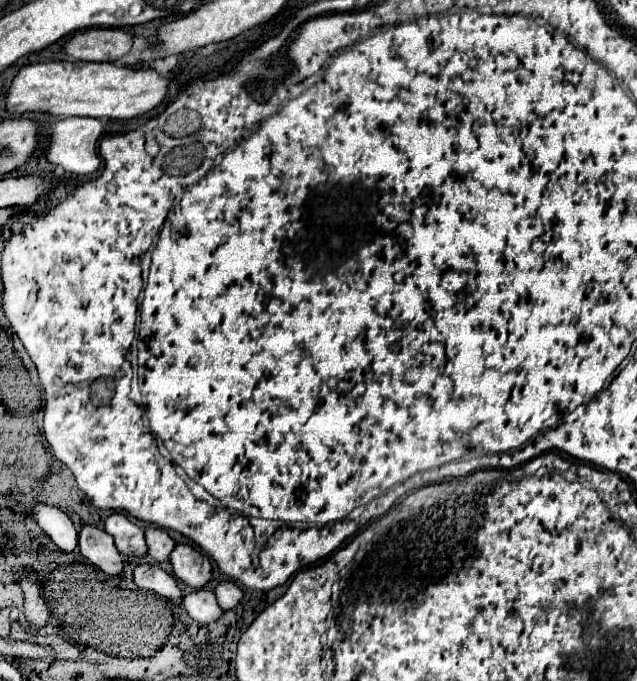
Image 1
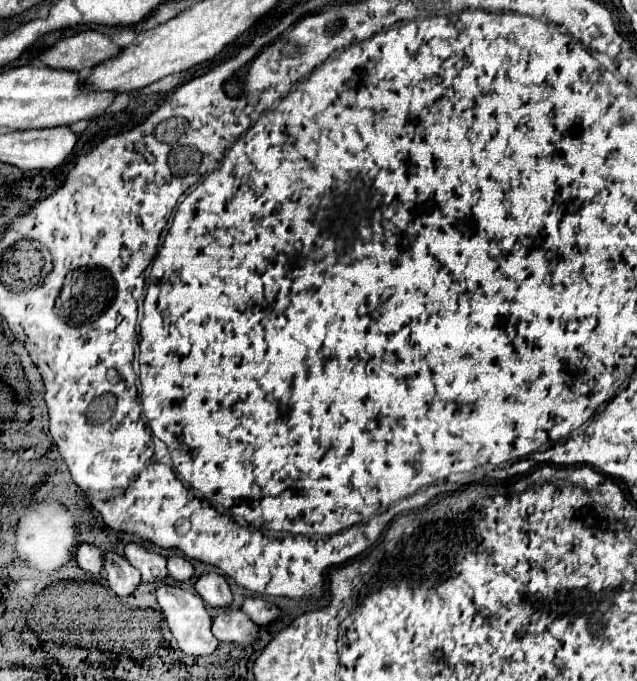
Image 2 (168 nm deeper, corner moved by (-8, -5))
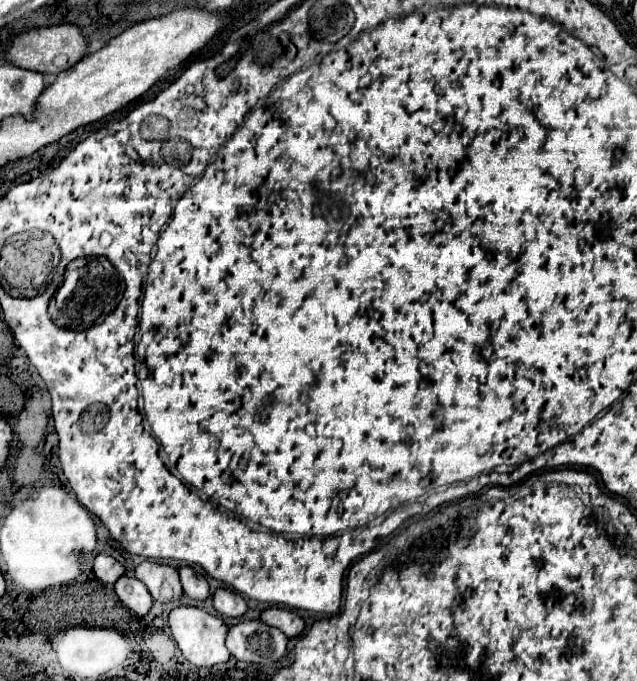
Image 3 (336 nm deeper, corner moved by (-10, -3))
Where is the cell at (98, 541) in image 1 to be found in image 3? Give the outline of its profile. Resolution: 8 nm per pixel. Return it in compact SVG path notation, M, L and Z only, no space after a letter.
M122 575L114 583L114 591L116 591L118 599L122 601L122 605L128 607L130 611L134 611L138 617L144 617L148 613L148 609L152 607L152 597L150 597L148 589L136 577Z

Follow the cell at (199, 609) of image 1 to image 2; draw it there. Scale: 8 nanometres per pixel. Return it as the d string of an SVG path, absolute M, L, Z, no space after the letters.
M226 609L212 621L212 633L226 643L238 645L252 645L258 641L260 627L242 611Z

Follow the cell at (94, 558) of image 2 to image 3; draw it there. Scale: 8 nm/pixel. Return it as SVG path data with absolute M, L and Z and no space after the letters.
M100 553L100 555L96 555L96 559L94 559L94 573L96 573L96 577L98 577L100 581L112 585L112 583L116 583L116 579L118 579L120 575L124 575L124 565L120 565L114 557Z

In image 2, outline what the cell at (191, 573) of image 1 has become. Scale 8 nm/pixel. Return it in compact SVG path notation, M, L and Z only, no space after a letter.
M208 573L200 577L196 581L196 591L210 607L228 607L232 603L232 591L226 579L218 573Z

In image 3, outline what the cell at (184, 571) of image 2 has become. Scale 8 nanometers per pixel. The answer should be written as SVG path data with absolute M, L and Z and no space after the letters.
M180 567L178 569L180 573L180 583L182 583L182 589L188 597L192 599L206 599L210 595L208 591L208 581L202 573L194 571L192 567Z

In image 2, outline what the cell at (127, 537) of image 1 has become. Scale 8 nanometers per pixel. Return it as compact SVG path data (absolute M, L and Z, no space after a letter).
M138 543L126 545L126 559L130 561L130 565L134 565L142 573L144 583L160 583L168 577L166 557L152 553Z

